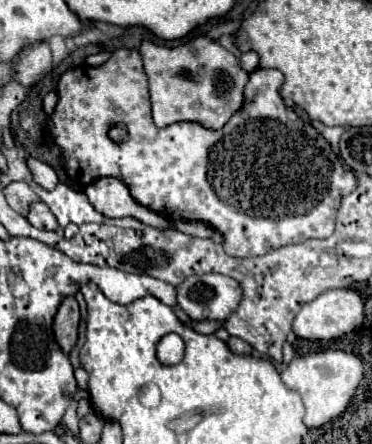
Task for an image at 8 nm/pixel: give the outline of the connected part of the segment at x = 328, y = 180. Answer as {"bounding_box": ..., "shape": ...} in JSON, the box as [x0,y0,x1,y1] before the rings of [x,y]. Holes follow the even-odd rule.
{"bounding_box":[48,49,356,257],"shape":[[[116,49],[114,55],[110,55],[110,59],[100,65],[100,67],[88,67],[88,65],[82,65],[82,67],[76,67],[76,69],[70,69],[66,71],[60,81],[58,81],[58,105],[54,109],[54,113],[50,115],[50,121],[48,121],[48,131],[50,131],[50,139],[52,143],[60,149],[62,157],[64,157],[64,169],[70,177],[70,181],[74,185],[82,185],[86,187],[88,183],[100,179],[100,177],[116,177],[120,181],[124,181],[128,187],[130,187],[130,193],[132,197],[160,213],[162,217],[166,219],[184,219],[184,221],[206,221],[210,223],[216,231],[220,231],[224,235],[224,249],[226,253],[230,253],[232,257],[256,257],[256,255],[262,255],[262,253],[268,253],[270,249],[278,249],[282,245],[290,245],[290,243],[302,243],[306,239],[312,239],[312,237],[318,237],[318,239],[324,239],[324,237],[330,237],[334,233],[334,221],[336,221],[336,211],[338,211],[338,205],[340,205],[340,199],[348,193],[352,193],[356,189],[356,179],[350,171],[344,169],[344,163],[334,155],[334,151],[330,151],[330,143],[312,127],[312,125],[306,125],[300,115],[288,107],[280,95],[280,87],[284,83],[284,75],[276,69],[256,69],[250,73],[250,79],[244,87],[244,95],[246,95],[246,103],[244,107],[220,129],[220,131],[212,131],[212,129],[206,129],[198,123],[176,123],[176,125],[168,125],[168,127],[162,127],[158,129],[152,121],[152,113],[150,113],[150,95],[148,95],[148,81],[146,81],[146,73],[144,73],[144,67],[142,67],[142,57],[138,51],[134,49]],[[122,123],[128,131],[126,139],[122,143],[114,143],[112,139],[108,139],[108,129]]]}

